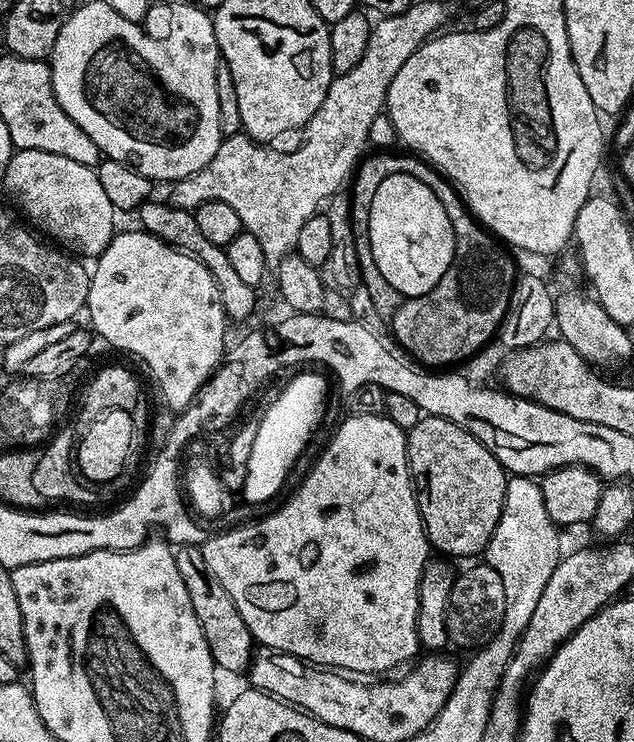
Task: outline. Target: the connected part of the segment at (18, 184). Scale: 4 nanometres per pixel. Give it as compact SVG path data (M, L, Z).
M16 150L6 166L2 184L24 211L23 219L33 229L41 228L49 236L45 237L61 249L80 258L95 258L110 246L118 228L118 210L106 198L106 190L102 190L93 165L74 162L74 158L62 158L62 154L50 154L46 150Z

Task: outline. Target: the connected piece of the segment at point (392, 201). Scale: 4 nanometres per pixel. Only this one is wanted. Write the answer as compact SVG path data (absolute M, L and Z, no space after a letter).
M390 174L378 186L373 205L370 206L369 242L370 250L374 250L374 262L378 262L382 278L386 278L386 282L394 286L394 290L402 298L424 296L434 290L444 270L452 264L452 223L445 219L444 207L442 202L438 202L434 190L430 190L426 182L419 181L410 174Z

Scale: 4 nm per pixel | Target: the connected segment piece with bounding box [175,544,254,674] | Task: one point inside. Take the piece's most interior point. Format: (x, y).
(231, 645)

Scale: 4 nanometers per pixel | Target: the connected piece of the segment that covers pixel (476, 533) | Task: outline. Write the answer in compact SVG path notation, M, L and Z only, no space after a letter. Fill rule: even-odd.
M421 415L418 426L407 429L408 437L408 470L412 473L412 486L416 490L416 503L420 505L420 516L424 519L424 531L428 533L428 543L433 549L436 548L437 553L443 554L448 558L457 558L456 556L476 556L483 550L487 544L493 543L492 535L496 529L498 518L502 514L502 506L504 505L504 491L508 485L508 476L506 470L496 461L494 454L490 454L490 450L486 450L486 446L482 446L482 442L478 442L478 438L474 438L462 426L458 426L454 422L450 422L446 418L438 418L437 416Z

